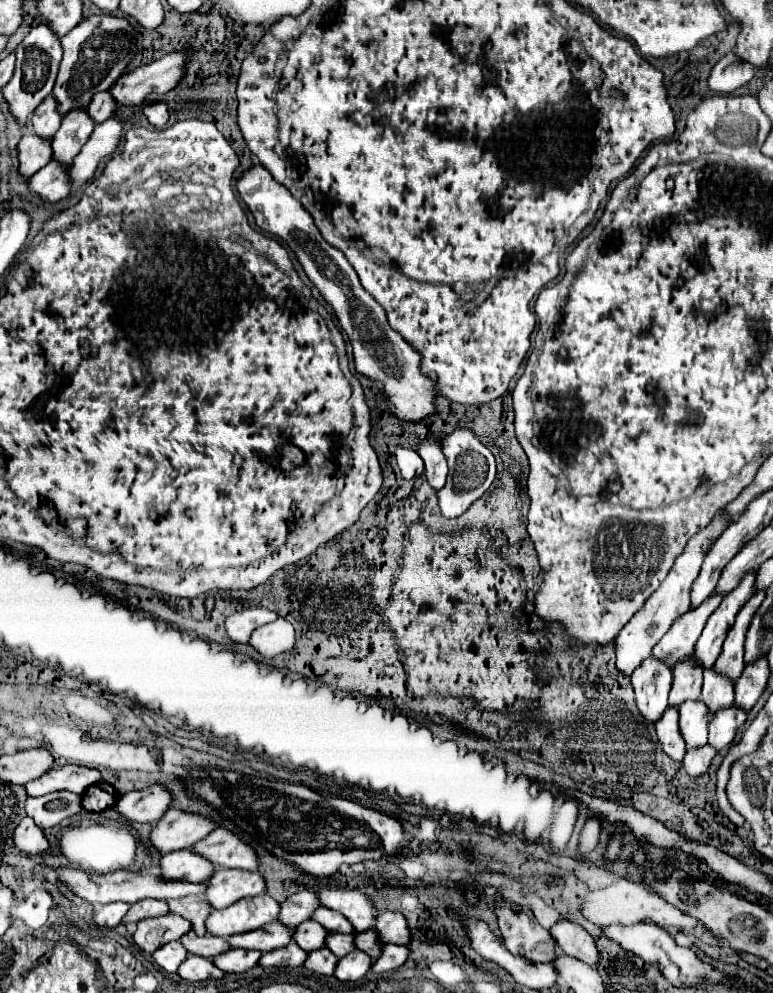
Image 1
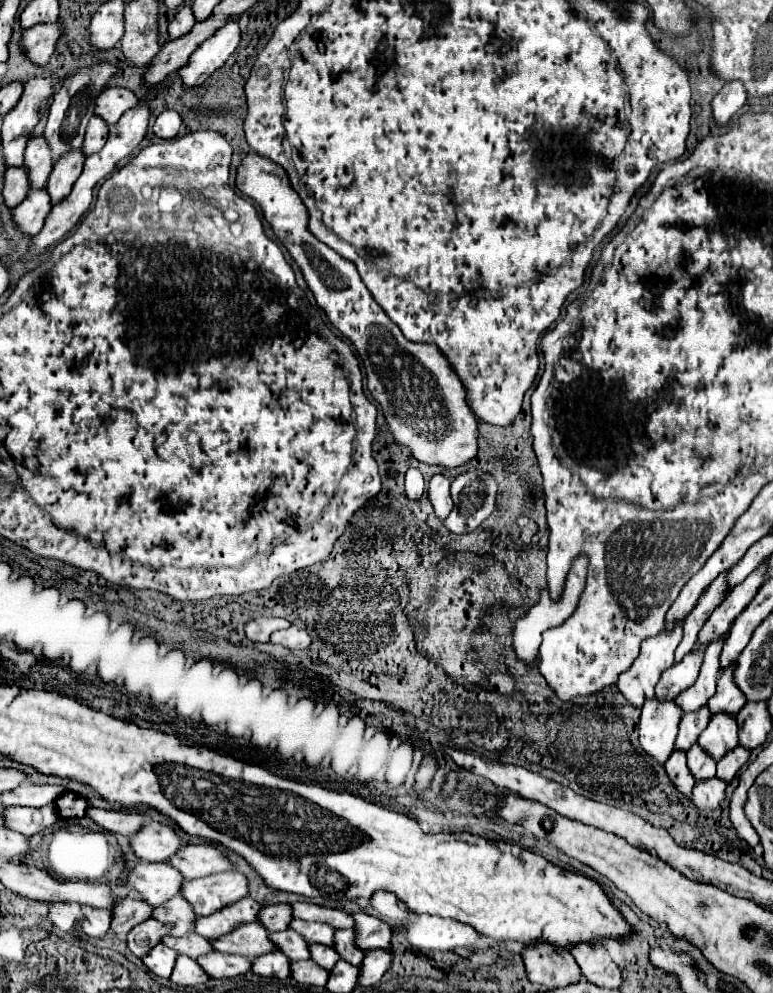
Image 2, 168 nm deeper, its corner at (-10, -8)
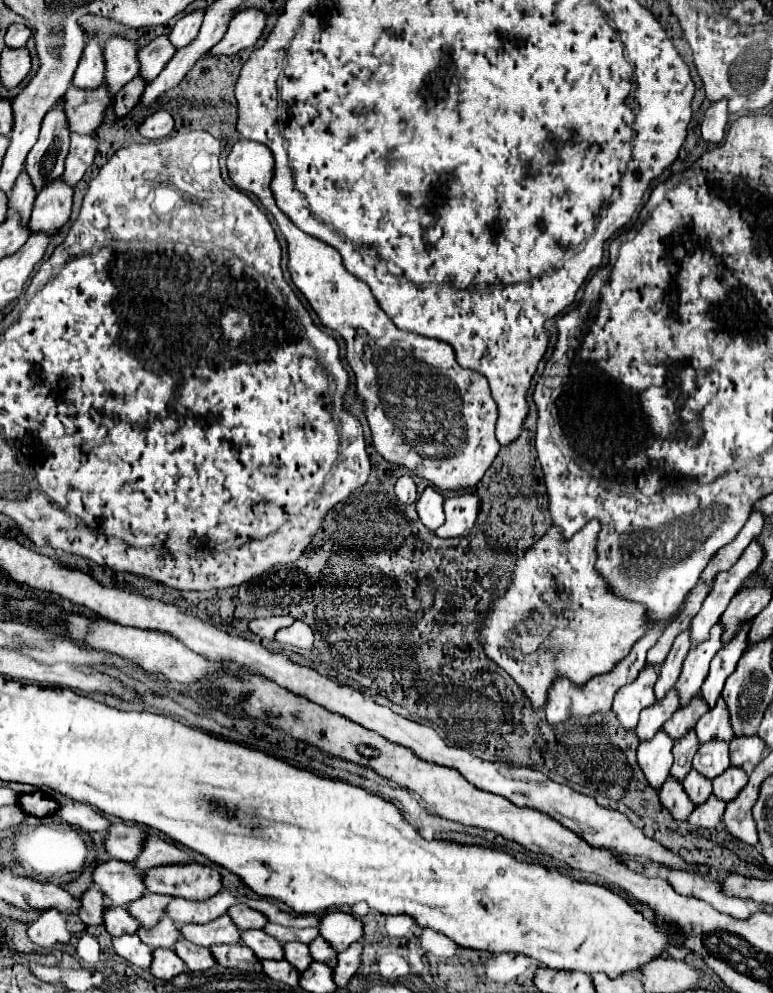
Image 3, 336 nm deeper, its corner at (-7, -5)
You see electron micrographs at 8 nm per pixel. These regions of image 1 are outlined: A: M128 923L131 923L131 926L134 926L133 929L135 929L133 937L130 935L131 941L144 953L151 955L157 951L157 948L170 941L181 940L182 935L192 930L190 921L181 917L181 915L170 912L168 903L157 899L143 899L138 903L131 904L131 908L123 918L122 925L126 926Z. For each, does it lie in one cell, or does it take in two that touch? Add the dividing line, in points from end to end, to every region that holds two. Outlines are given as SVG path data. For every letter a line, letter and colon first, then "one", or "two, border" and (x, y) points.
A: two, border (169, 912), (161, 916), (143, 918), (133, 925)

